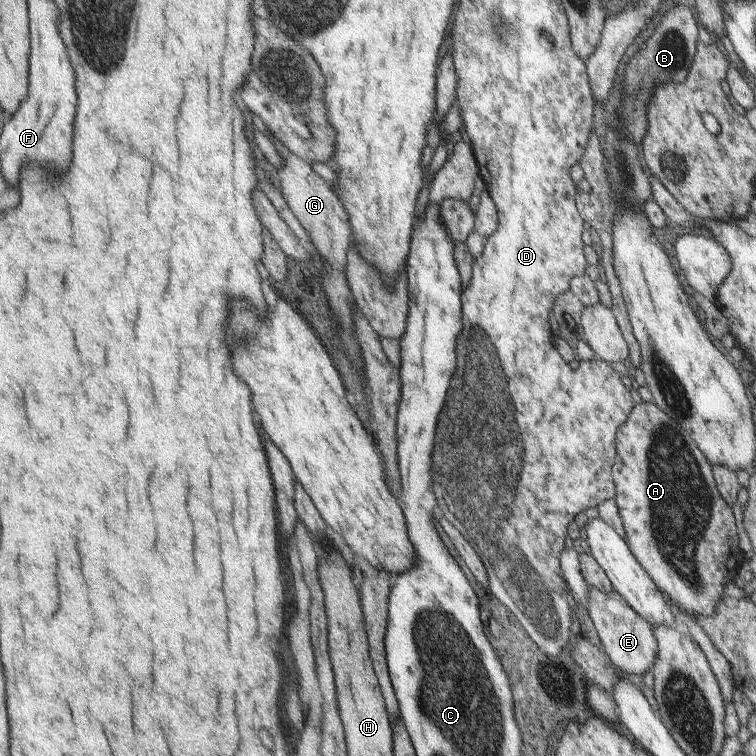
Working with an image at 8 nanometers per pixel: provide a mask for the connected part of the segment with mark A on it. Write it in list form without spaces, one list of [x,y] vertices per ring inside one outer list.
[[[642,402],[634,405],[629,418],[623,423],[623,428],[619,428],[619,460],[614,460],[614,501],[618,508],[618,515],[624,528],[627,544],[633,556],[651,576],[651,580],[661,590],[663,596],[667,597],[667,600],[681,612],[685,612],[695,619],[696,617],[710,617],[716,612],[718,602],[724,597],[723,588],[729,580],[733,581],[733,572],[737,568],[737,564],[727,564],[727,562],[737,562],[741,550],[737,548],[737,528],[735,528],[735,522],[733,522],[733,516],[731,516],[731,507],[718,491],[716,482],[713,482],[712,468],[709,468],[709,464],[707,464],[706,455],[693,446],[694,439],[691,440],[691,432],[683,432],[683,430],[685,430],[683,426],[675,426],[675,422],[671,422],[667,418],[667,412],[657,408],[655,403]]]

